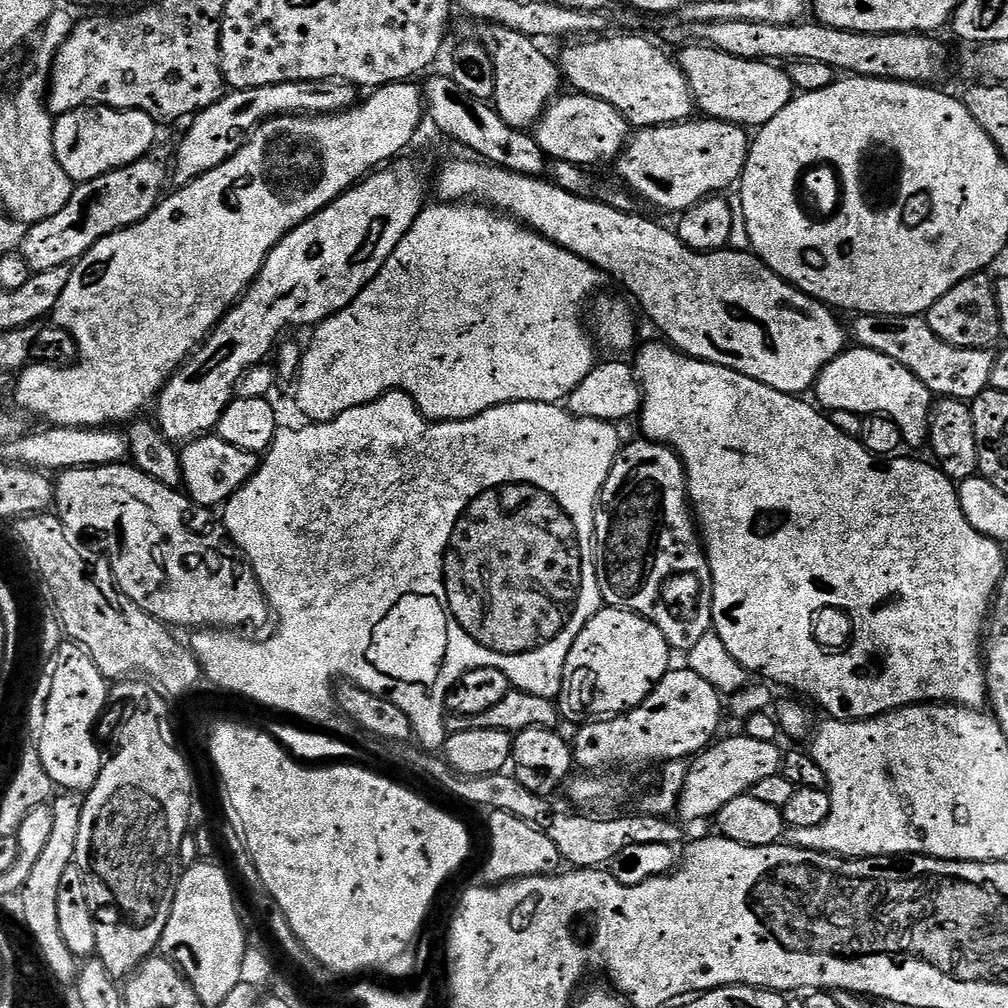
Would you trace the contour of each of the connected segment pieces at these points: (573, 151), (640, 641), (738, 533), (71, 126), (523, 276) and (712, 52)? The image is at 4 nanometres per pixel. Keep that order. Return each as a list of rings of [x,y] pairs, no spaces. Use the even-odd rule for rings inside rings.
[[[583,94],[561,95],[534,125],[534,135],[544,155],[581,166],[596,166],[599,160],[615,161],[630,139],[630,125],[610,102]]]
[[[601,607],[596,616],[586,622],[582,634],[578,634],[566,658],[564,681],[558,697],[561,717],[565,721],[568,719],[572,726],[579,726],[597,718],[611,718],[637,708],[654,690],[656,683],[670,671],[672,659],[674,653],[668,647],[662,630],[658,630],[658,626],[654,626],[646,617],[621,608]]]
[[[659,342],[660,344],[648,344],[634,359],[634,371],[637,380],[640,381],[640,391],[642,399],[640,401],[640,411],[638,421],[643,439],[652,440],[656,444],[666,444],[670,448],[676,449],[680,456],[680,461],[684,464],[684,471],[688,474],[688,499],[690,507],[698,521],[698,532],[702,537],[702,543],[708,554],[708,565],[712,571],[712,627],[718,638],[722,640],[726,650],[734,656],[741,666],[749,674],[764,672],[765,681],[773,685],[781,684],[784,688],[793,688],[801,697],[807,698],[817,709],[828,712],[833,720],[869,720],[875,716],[881,716],[887,712],[893,712],[899,708],[909,708],[912,704],[926,704],[929,702],[943,702],[954,704],[961,708],[983,709],[988,702],[988,687],[984,681],[984,661],[982,659],[982,637],[986,632],[986,621],[990,615],[990,609],[996,590],[1000,586],[1000,580],[1006,575],[1004,568],[1004,552],[1000,541],[990,539],[986,534],[978,534],[970,522],[966,522],[966,514],[962,514],[960,505],[960,494],[957,481],[951,480],[947,474],[937,468],[935,463],[924,460],[911,460],[905,454],[897,454],[891,458],[881,458],[872,455],[860,444],[859,439],[854,436],[847,436],[843,428],[834,423],[815,403],[807,404],[804,398],[791,392],[779,392],[746,374],[738,374],[726,366],[711,364],[705,360],[695,360],[693,356],[686,356],[682,352],[676,351],[671,344]]]
[[[85,106],[55,117],[52,125],[54,154],[74,182],[93,180],[107,172],[124,168],[149,155],[156,140],[157,121],[150,114],[129,108]]]
[[[435,202],[429,203],[420,217],[412,223],[410,230],[398,242],[394,254],[386,258],[382,270],[367,284],[342,310],[328,316],[321,324],[311,329],[312,341],[304,348],[304,357],[300,364],[298,383],[294,389],[294,399],[300,403],[302,411],[312,422],[332,420],[338,414],[350,410],[354,406],[362,406],[374,402],[387,392],[405,392],[418,406],[418,410],[427,420],[469,420],[499,404],[514,402],[542,402],[543,404],[560,404],[567,401],[568,395],[577,388],[590,374],[590,370],[598,363],[597,345],[590,335],[589,329],[580,325],[576,315],[580,312],[580,303],[597,291],[602,273],[599,268],[588,261],[578,258],[578,254],[570,254],[562,246],[550,242],[540,236],[532,228],[525,228],[519,220],[513,220],[507,214],[501,214],[483,204],[475,202]]]
[[[699,42],[689,43],[679,52],[678,63],[688,80],[695,107],[699,111],[701,108],[705,117],[739,124],[745,130],[759,130],[778,110],[786,110],[793,98],[792,80],[779,63],[734,58]]]

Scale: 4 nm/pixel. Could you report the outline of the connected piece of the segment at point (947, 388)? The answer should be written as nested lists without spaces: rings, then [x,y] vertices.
[[[874,314],[866,316],[857,315],[856,320],[850,324],[850,336],[861,348],[869,348],[878,354],[886,354],[886,358],[894,358],[894,362],[902,362],[910,374],[914,374],[924,385],[930,389],[933,397],[947,398],[949,400],[962,400],[971,402],[976,400],[983,392],[989,391],[992,382],[992,371],[996,356],[986,348],[959,348],[950,346],[950,342],[942,342],[934,330],[930,330],[927,319],[923,315],[919,316],[899,316],[898,314]]]

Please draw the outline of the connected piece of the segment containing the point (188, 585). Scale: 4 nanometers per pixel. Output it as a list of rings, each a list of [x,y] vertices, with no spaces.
[[[131,463],[100,464],[97,468],[67,468],[54,480],[54,508],[68,536],[77,542],[85,540],[90,547],[101,548],[108,555],[108,560],[112,563],[110,576],[116,587],[155,620],[162,620],[169,626],[181,624],[182,627],[188,628],[187,630],[240,630],[243,629],[243,624],[264,624],[270,620],[268,599],[264,597],[251,567],[238,555],[236,545],[231,539],[226,538],[224,525],[218,519],[217,513],[213,509],[202,507],[201,504],[192,503],[192,499],[183,491],[177,490],[173,485],[158,482],[153,476],[147,476]]]

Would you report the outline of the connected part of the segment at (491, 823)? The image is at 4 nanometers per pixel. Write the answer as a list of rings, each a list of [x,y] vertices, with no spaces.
[[[492,812],[488,820],[488,861],[480,876],[485,885],[506,884],[527,876],[550,876],[562,868],[560,851],[540,829],[522,818],[505,812]]]

